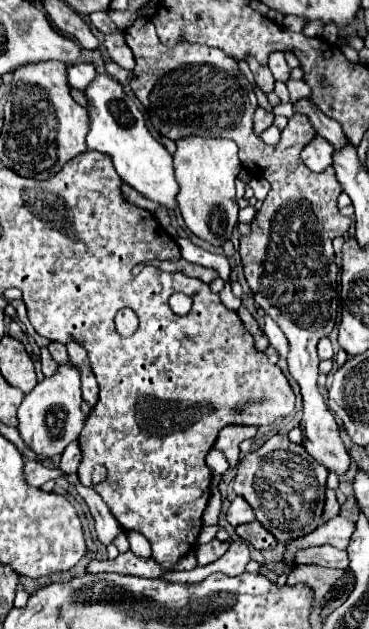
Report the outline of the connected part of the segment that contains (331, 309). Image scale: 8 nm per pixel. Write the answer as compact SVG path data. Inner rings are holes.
M137 18L131 28L125 30L125 40L127 46L135 54L135 70L133 78L129 82L133 94L137 100L145 106L153 126L167 138L177 140L189 134L199 134L199 136L223 136L231 138L239 148L239 160L243 168L255 176L255 178L265 178L271 184L271 190L267 198L263 200L261 210L251 222L251 234L247 238L241 238L241 260L245 268L245 280L253 292L253 298L257 306L265 310L267 316L271 316L277 326L285 332L289 340L289 374L299 382L301 396L303 396L303 420L301 420L301 430L303 430L303 446L305 450L321 462L327 470L337 472L339 476L347 472L349 468L349 454L339 438L339 428L335 424L333 414L329 412L319 388L317 388L317 342L323 336L329 336L335 318L337 318L337 264L333 256L333 246L331 240L337 236L343 236L343 232L349 230L351 220L343 216L337 208L337 196L341 194L341 186L335 178L333 168L327 168L321 174L309 172L305 164L301 162L301 150L309 140L315 136L313 126L309 124L307 116L295 114L287 130L283 130L283 138L277 146L267 146L259 136L253 134L253 114L257 110L257 98L251 88L251 84L245 80L245 76L239 72L239 66L233 58L229 58L225 52L211 48L211 46L201 46L201 44L189 44L185 40L179 40L177 46L165 48L157 40L157 32L153 28L153 22L149 18Z

